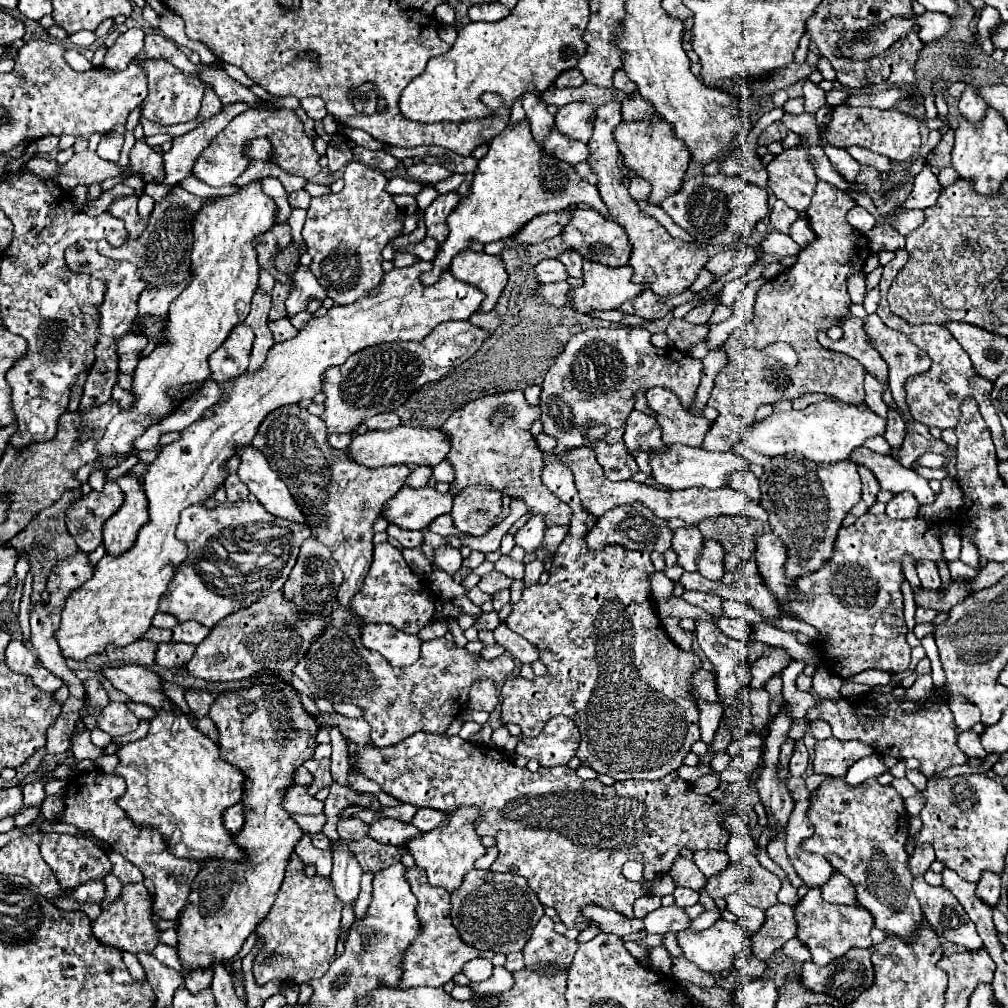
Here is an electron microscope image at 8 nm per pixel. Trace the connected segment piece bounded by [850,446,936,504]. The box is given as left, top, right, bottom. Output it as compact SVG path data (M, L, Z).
M858 446L858 450L850 454L850 462L866 466L876 476L882 490L890 490L894 494L908 490L920 504L932 504L936 498L932 488L928 486L928 480L918 476L912 468L904 468L888 454L876 454L866 446Z

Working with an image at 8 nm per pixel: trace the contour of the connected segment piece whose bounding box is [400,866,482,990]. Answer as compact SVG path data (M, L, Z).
M416 866L408 868L408 882L412 886L412 892L418 898L416 914L420 918L422 930L416 942L412 942L412 946L404 954L404 978L400 982L400 988L410 990L418 986L444 986L446 982L452 980L454 974L462 972L462 966L468 960L478 958L482 952L466 944L458 936L458 930L452 926L452 918L450 918L452 904L448 894L444 894L442 890L436 890L436 886L428 886L428 882L424 882L424 874L420 874Z

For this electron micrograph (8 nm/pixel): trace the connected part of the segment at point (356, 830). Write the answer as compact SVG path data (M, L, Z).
M346 818L338 822L338 834L340 838L350 838L350 840L362 840L364 836L368 836L370 824L362 822L360 818Z

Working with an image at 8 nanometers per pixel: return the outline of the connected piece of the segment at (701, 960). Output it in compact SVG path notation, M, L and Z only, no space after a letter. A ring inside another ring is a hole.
M718 920L702 932L678 932L678 944L684 956L698 968L716 974L734 966L736 954L752 946L740 922Z

